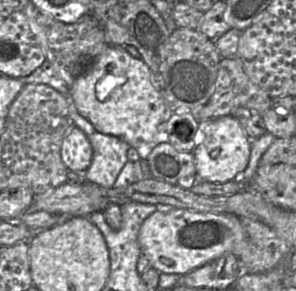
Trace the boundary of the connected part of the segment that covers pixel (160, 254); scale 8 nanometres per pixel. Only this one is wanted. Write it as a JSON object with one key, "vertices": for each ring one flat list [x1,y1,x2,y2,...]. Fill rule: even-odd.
{"vertices":[[173,208,168,212,156,211,147,217,138,232,141,253,150,261,151,267,159,273,185,275,211,262,227,252,240,258,240,249,246,247,246,235,240,219,232,214,198,213,186,209]]}

